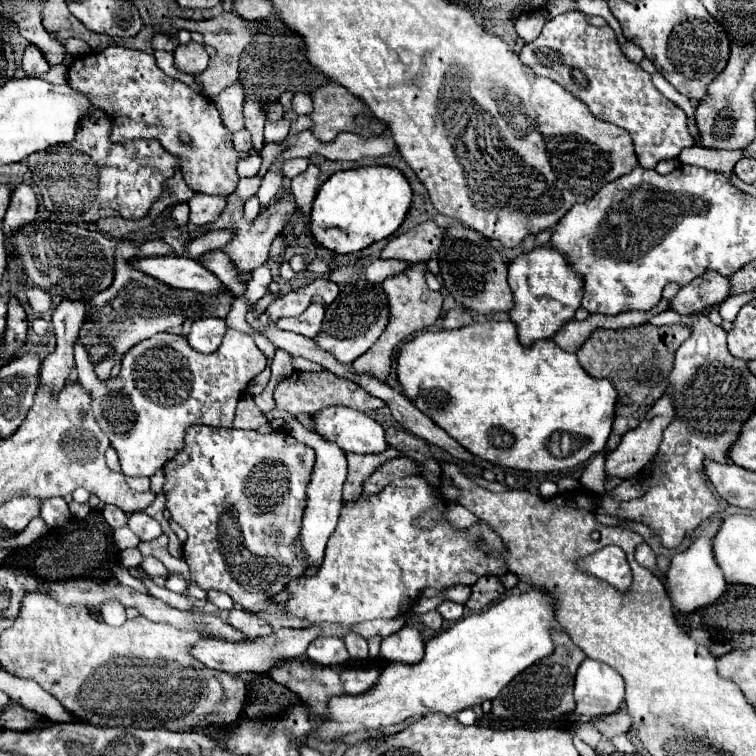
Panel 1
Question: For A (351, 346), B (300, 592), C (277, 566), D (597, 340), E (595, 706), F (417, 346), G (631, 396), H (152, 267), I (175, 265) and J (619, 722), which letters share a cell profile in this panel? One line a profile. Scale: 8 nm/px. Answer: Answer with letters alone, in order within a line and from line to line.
A
B
C
D G
E
F
H I
J

